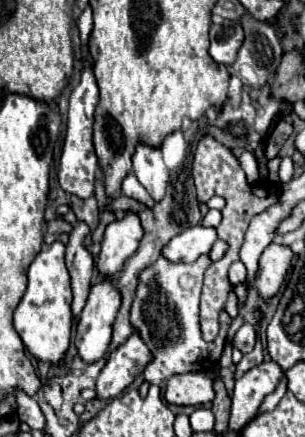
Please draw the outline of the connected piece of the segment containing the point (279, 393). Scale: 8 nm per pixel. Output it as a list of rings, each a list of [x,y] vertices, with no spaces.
[[[283,379],[281,383],[279,383],[279,387],[277,387],[277,391],[275,393],[271,393],[263,403],[261,403],[261,407],[259,407],[259,411],[257,413],[267,413],[267,411],[273,411],[275,407],[277,407],[277,403],[281,401],[281,397],[285,395],[285,389],[287,389],[287,381]]]

